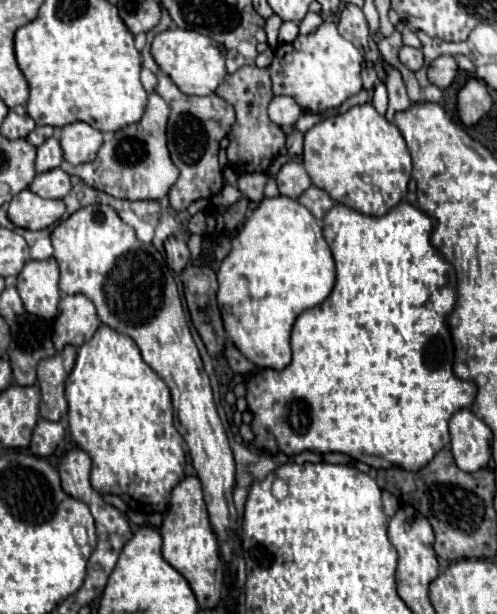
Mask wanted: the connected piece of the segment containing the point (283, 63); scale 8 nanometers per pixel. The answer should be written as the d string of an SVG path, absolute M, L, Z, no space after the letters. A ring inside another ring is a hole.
M323 22L317 32L299 36L295 42L279 48L269 66L273 94L291 96L303 110L309 112L339 108L349 96L361 90L361 60L363 54L337 32L335 24Z

